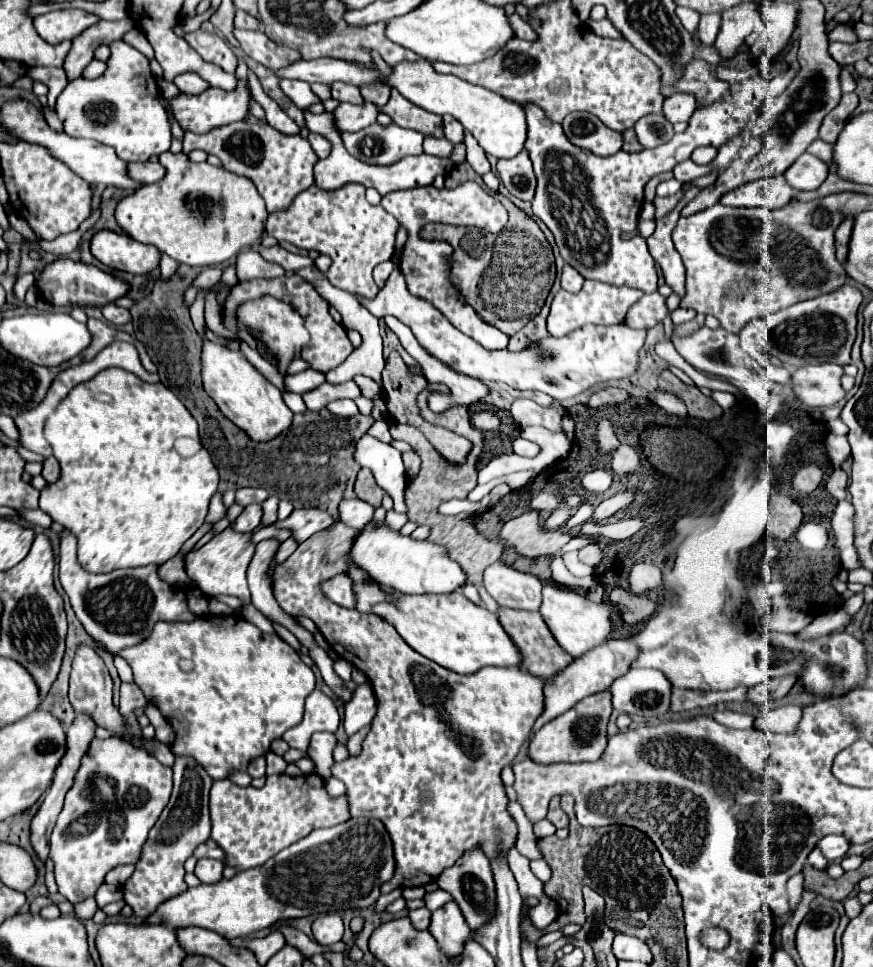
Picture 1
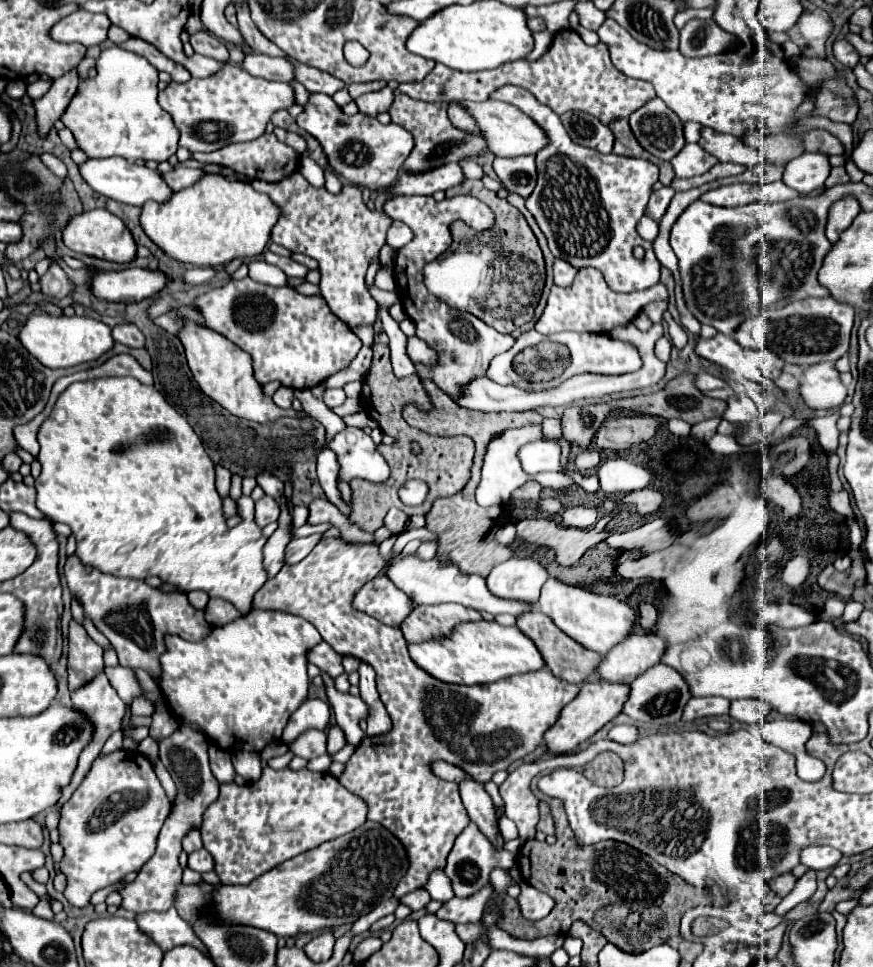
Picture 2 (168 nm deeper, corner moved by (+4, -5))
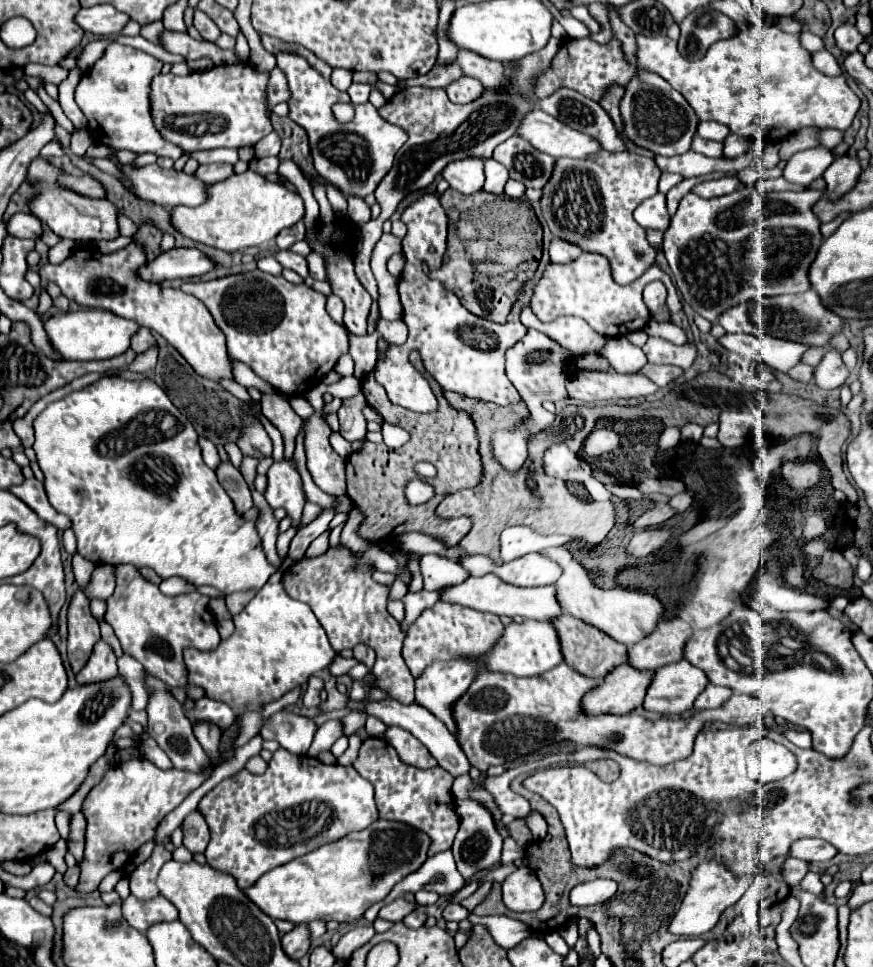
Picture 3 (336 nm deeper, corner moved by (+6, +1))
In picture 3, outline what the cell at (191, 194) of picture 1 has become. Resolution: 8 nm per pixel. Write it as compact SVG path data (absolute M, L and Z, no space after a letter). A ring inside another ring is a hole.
M253 170L233 174L221 184L211 184L209 196L199 206L177 206L167 210L175 232L193 242L223 252L237 252L249 246L261 246L273 240L283 228L293 226L305 214L303 200L299 194L289 192L285 184L275 184Z

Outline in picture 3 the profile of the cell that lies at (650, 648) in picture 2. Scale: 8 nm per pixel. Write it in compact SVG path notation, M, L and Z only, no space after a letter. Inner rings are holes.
M663 620L657 628L627 648L627 662L637 670L655 670L659 666L677 662L683 658L683 644L693 634L693 628L679 620Z

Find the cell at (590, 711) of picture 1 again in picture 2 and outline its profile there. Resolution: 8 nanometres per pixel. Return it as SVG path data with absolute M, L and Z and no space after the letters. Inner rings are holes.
M593 678L593 680L585 682L581 686L581 692L577 694L577 698L563 708L563 712L559 716L559 722L551 730L547 730L545 742L547 742L549 750L551 752L571 752L581 742L589 740L597 730L601 730L607 722L611 722L615 716L621 714L623 704L627 702L629 690L631 688L627 684L607 682L603 678Z

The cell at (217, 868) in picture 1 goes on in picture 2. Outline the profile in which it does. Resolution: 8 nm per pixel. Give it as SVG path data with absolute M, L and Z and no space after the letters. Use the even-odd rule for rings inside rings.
M201 848L201 850L195 850L195 852L191 852L189 854L189 868L191 870L197 870L197 872L209 872L209 870L213 870L213 856L205 850L205 848Z

